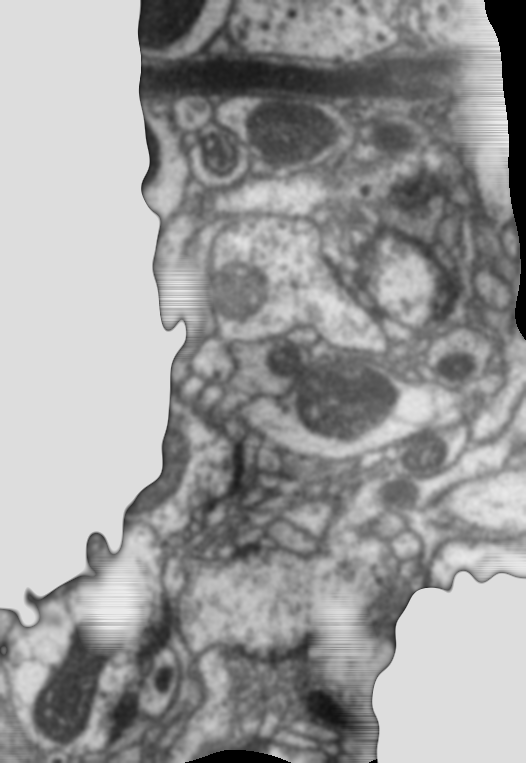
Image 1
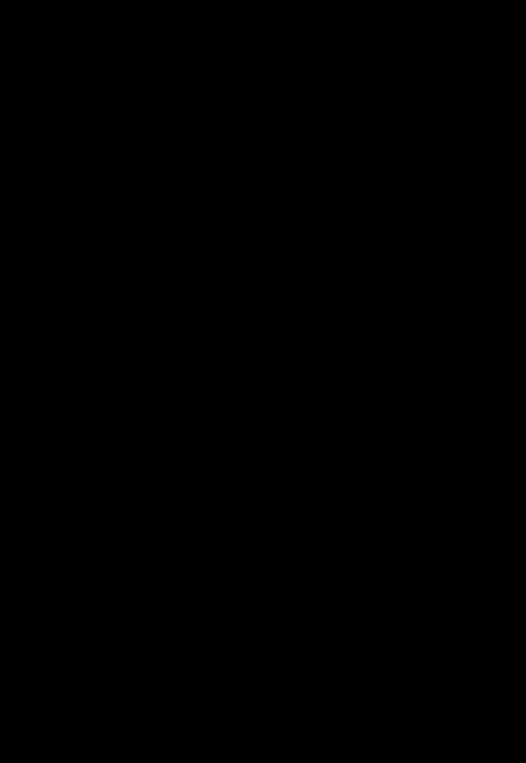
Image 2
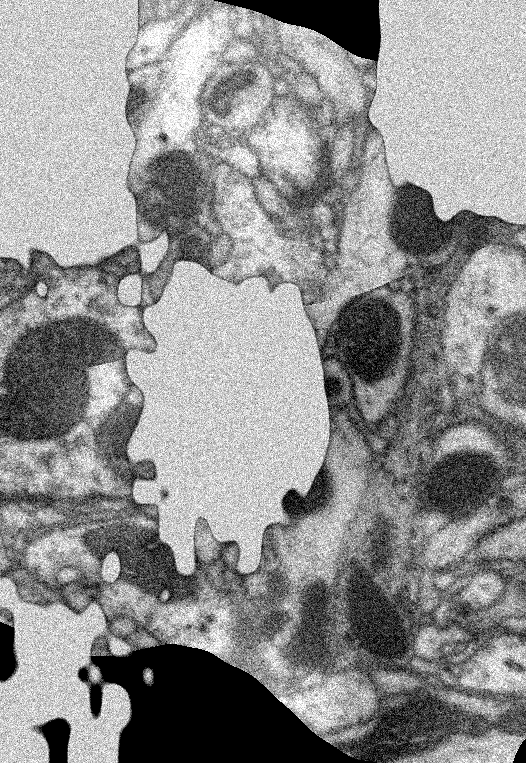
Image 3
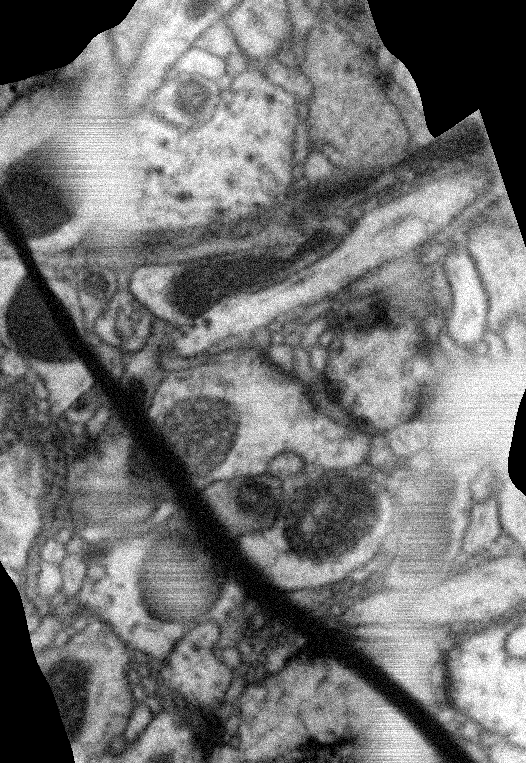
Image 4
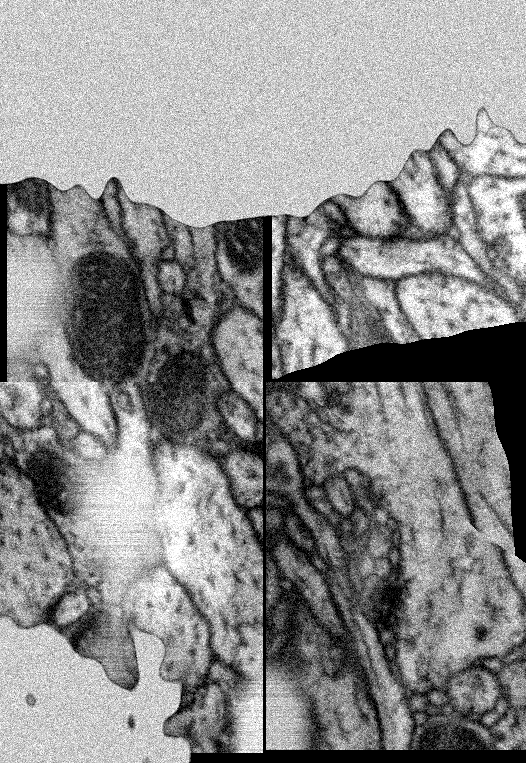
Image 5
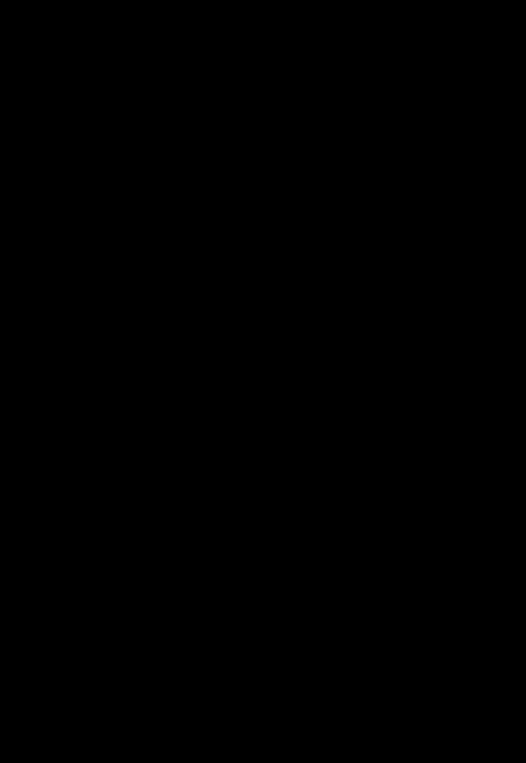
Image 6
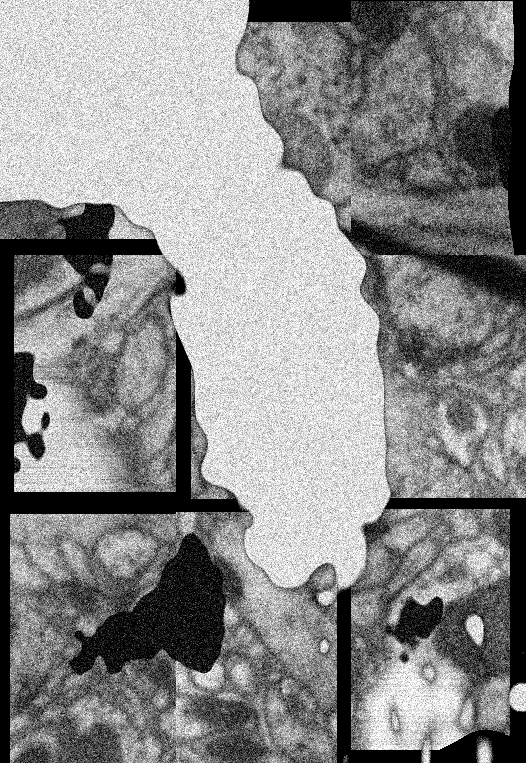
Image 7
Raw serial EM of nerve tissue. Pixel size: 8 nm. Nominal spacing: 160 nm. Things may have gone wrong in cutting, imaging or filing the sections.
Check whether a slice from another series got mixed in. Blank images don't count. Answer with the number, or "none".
5

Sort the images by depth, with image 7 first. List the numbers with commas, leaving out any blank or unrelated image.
7, 4, 1, 3

